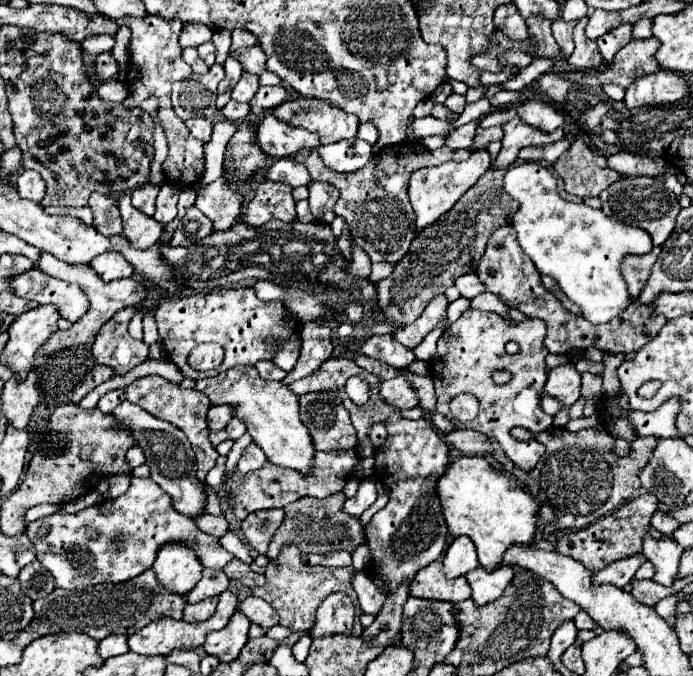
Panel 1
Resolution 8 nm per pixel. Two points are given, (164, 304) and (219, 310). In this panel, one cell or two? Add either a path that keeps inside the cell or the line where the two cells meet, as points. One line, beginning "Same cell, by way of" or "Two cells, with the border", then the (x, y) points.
Same cell, by way of (179, 316), (216, 314)

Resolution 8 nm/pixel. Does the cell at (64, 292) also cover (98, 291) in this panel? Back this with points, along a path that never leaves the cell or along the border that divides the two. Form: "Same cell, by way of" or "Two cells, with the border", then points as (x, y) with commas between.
Two cells, with the border (37, 266), (43, 273), (55, 279), (75, 284), (89, 298), (90, 307), (87, 314), (83, 315), (83, 318), (78, 323), (72, 324)

